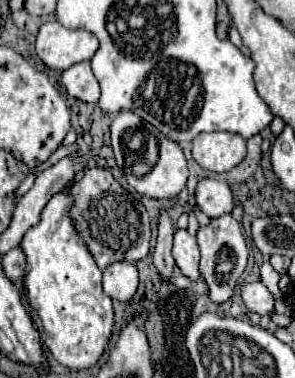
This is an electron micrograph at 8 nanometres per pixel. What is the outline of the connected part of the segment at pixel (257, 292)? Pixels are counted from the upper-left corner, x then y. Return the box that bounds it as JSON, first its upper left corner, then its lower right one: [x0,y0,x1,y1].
[242,282,274,316]

